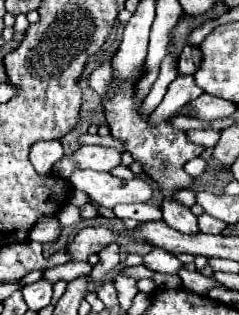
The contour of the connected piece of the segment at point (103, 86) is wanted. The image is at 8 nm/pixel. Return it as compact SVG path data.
M111 59L109 61L103 61L95 71L93 75L89 77L89 85L99 93L101 97L101 107L103 107L103 113L105 113L105 119L107 119L107 125L109 125L109 131L111 131L111 137L115 137L117 141L123 143L125 151L131 153L131 157L135 161L141 163L143 167L143 173L149 181L155 181L157 187L161 189L163 193L163 199L161 199L161 211L163 211L163 219L169 227L181 231L181 233L199 233L199 227L197 227L197 217L191 213L191 209L187 205L181 205L173 199L173 195L181 189L189 189L191 183L195 181L195 177L191 177L183 165L195 157L199 157L205 147L203 145L195 145L189 141L187 133L185 131L179 131L171 125L171 119L173 117L179 117L179 115L187 115L191 117L193 111L189 107L181 107L179 111L175 111L167 121L161 121L159 125L151 125L149 123L149 117L151 113L143 113L141 111L141 101L135 101L135 83L137 79L141 77L143 73L143 67L139 71L139 75L131 81L125 81L119 85L117 93L113 99L107 99L105 93L109 91L109 85L113 81L113 67L111 67Z

